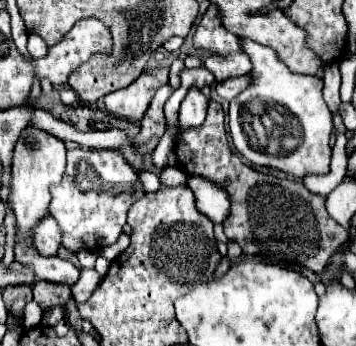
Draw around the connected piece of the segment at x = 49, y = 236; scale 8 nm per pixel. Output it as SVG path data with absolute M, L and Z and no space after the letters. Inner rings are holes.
M46 217L36 229L34 229L34 245L38 253L44 257L58 255L58 249L62 247L62 231L58 229L58 223L54 217Z

